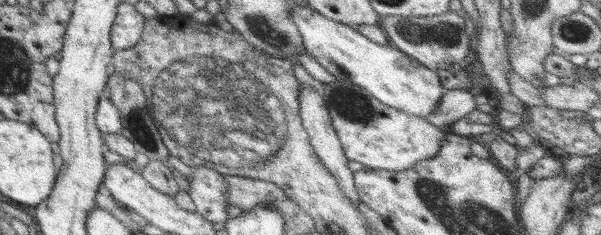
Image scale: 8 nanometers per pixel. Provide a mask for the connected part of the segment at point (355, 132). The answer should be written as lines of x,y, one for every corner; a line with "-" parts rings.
332,81
325,84
320,93
346,159
367,168
391,172
407,170
415,163
435,156
446,137
446,130
423,118
415,118
414,115
381,104
351,82

